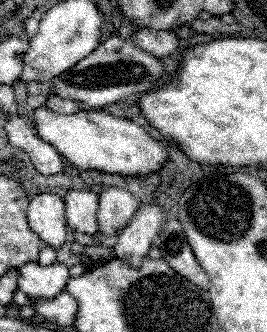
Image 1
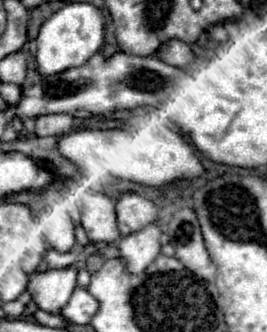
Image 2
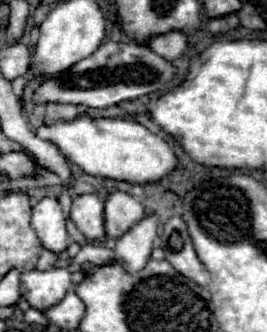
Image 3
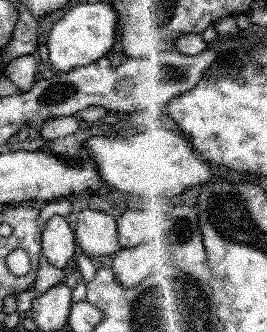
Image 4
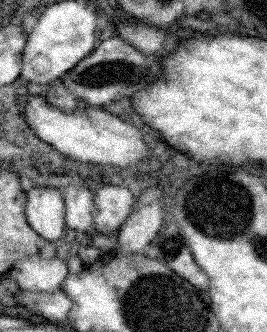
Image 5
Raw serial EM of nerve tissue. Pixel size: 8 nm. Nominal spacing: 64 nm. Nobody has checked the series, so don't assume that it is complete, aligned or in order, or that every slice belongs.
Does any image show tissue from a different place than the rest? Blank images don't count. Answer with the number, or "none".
none

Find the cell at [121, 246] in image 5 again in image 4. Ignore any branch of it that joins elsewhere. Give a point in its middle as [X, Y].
[131, 266]

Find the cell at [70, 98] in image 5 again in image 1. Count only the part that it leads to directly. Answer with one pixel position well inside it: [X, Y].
[60, 106]

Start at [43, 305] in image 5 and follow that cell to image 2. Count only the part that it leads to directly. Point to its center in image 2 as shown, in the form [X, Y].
[82, 309]

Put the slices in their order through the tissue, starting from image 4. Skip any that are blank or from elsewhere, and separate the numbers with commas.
4, 2, 3, 1, 5

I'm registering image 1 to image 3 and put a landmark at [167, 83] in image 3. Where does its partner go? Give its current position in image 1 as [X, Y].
[167, 83]

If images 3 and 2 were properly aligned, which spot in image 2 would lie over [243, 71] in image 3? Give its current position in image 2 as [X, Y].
[248, 65]

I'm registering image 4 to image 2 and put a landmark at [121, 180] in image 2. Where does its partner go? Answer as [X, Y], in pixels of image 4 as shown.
[117, 191]

